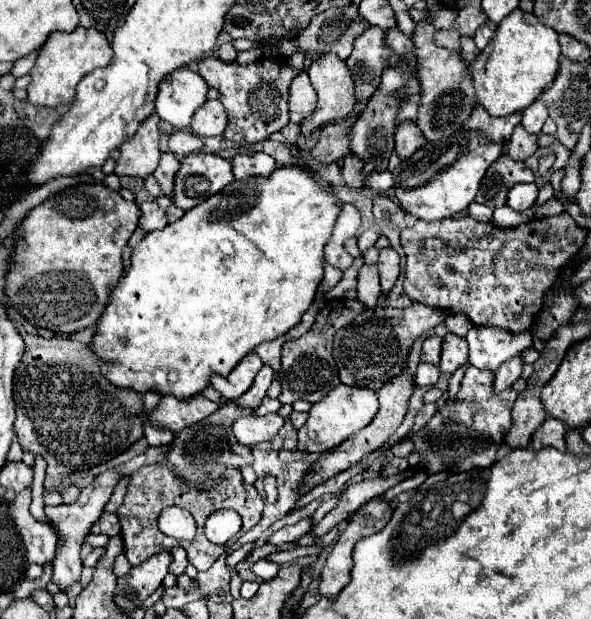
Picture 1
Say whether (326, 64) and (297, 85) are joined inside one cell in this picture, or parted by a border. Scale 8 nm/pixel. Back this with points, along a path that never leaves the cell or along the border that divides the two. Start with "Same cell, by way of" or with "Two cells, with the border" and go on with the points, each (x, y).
Two cells, with the border (300, 124), (309, 115), (313, 114), (313, 111), (315, 111), (316, 109), (318, 99), (315, 88), (311, 85), (307, 73)

